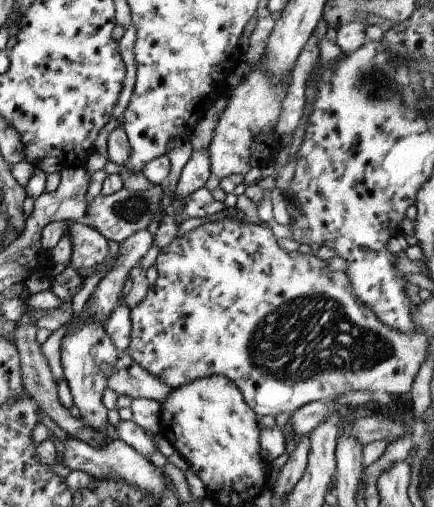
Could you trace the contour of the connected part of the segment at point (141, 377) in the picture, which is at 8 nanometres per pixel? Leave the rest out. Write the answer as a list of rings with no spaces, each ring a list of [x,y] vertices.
[[[125,351],[120,353],[107,379],[107,389],[117,396],[128,395],[132,399],[141,397],[162,404],[173,392],[170,386],[164,385],[156,377],[143,370]]]

